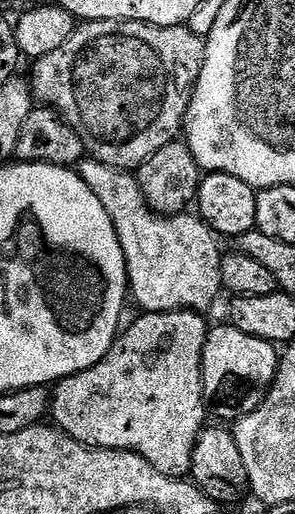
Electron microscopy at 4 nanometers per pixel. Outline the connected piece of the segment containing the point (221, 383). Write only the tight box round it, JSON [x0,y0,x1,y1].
[201,323,277,423]

